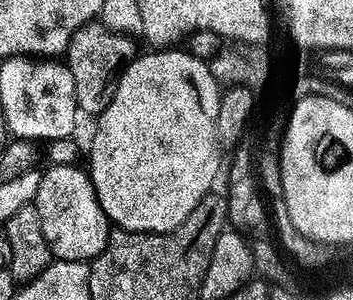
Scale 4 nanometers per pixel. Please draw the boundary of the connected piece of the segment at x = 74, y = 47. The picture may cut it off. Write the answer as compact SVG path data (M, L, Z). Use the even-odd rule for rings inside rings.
M101 20L81 26L70 41L64 55L64 64L69 68L74 85L74 101L77 109L91 116L104 112L110 103L110 93L120 71L136 56L135 39L119 30L109 30Z

